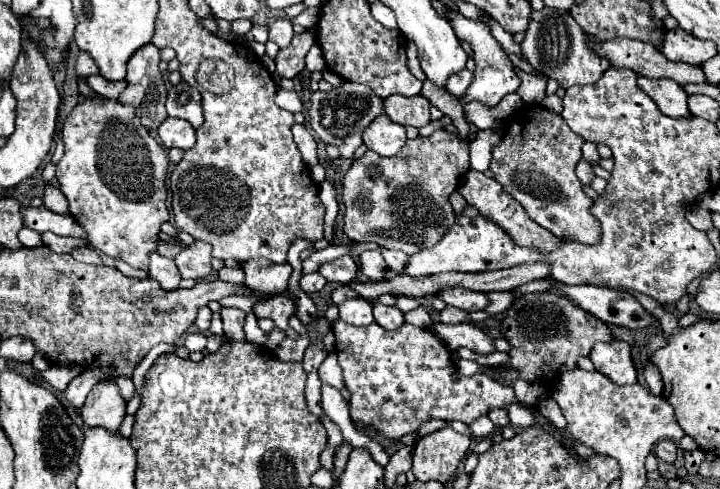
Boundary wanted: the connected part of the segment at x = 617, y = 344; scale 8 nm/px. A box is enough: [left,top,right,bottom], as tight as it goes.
[590,340,636,386]

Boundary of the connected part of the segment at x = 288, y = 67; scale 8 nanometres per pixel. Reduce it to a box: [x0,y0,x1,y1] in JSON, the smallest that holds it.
[274,32,314,78]

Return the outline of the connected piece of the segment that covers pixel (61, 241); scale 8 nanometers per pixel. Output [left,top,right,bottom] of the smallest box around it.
[42,232,88,252]

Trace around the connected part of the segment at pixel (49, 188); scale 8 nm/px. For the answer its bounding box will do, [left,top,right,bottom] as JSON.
[44,184,68,214]

